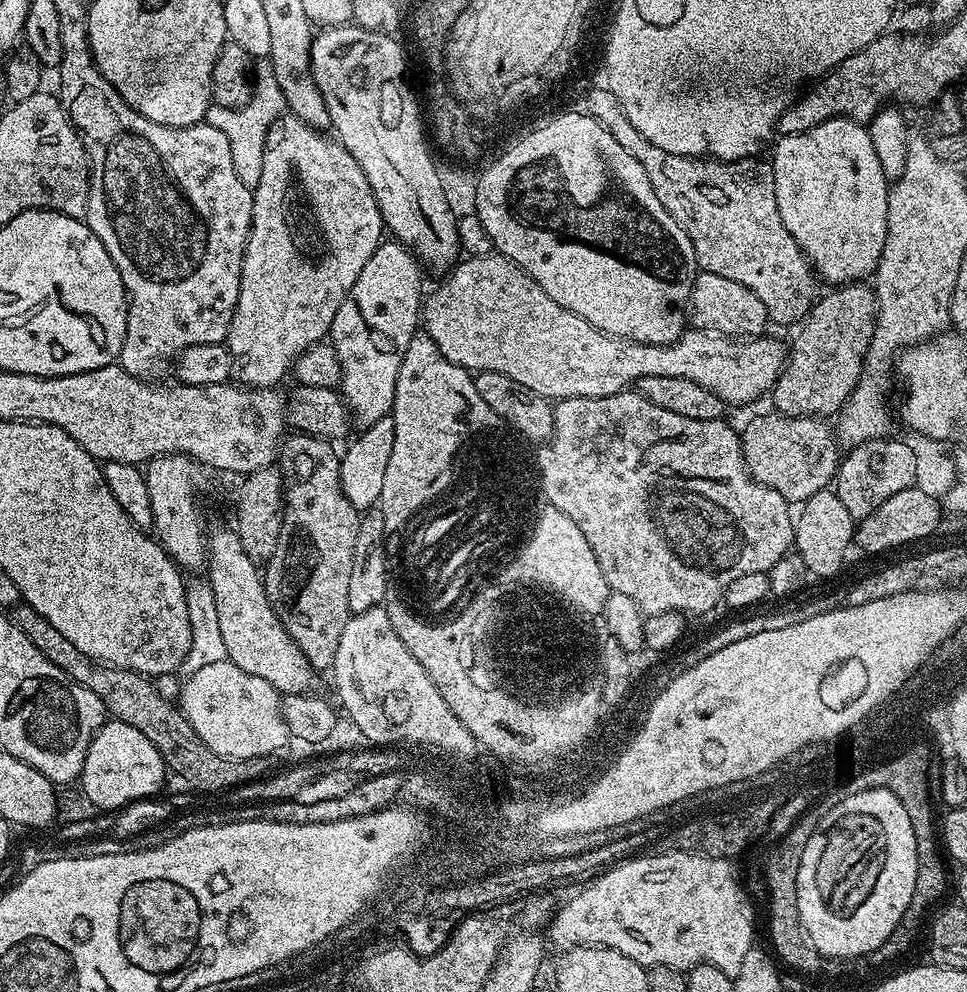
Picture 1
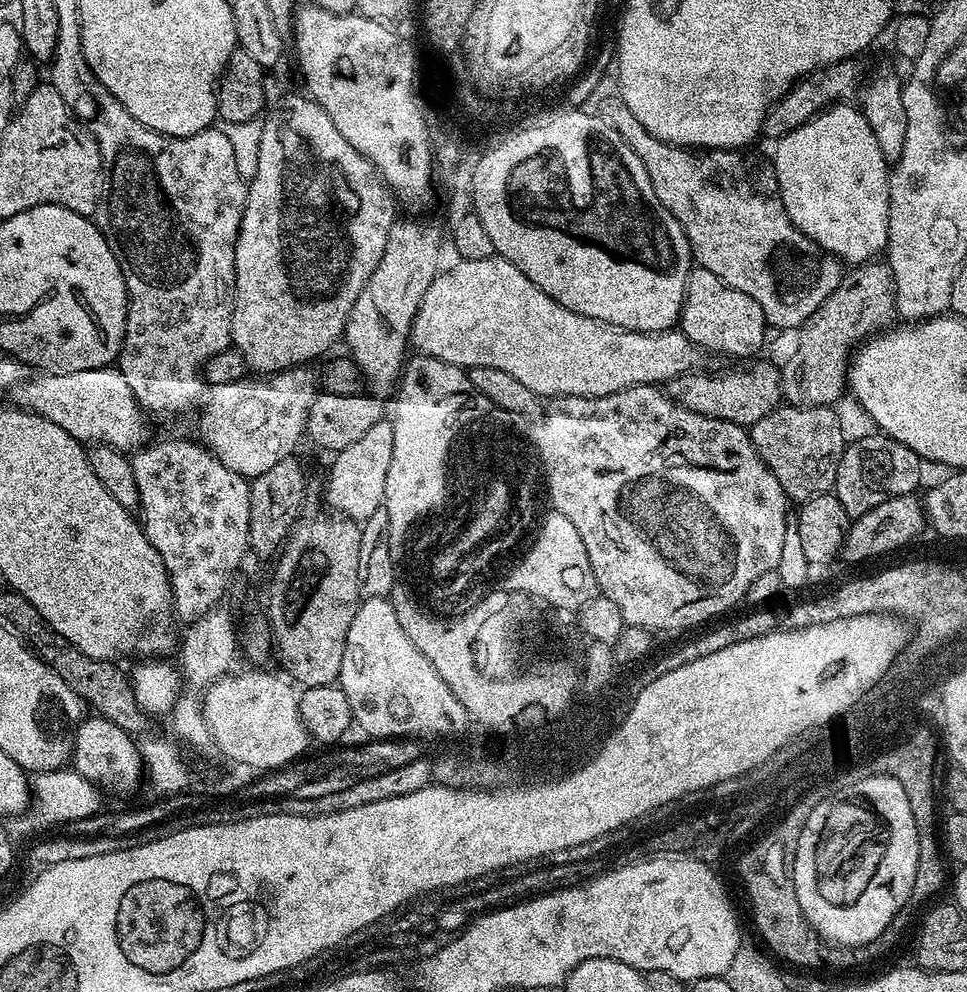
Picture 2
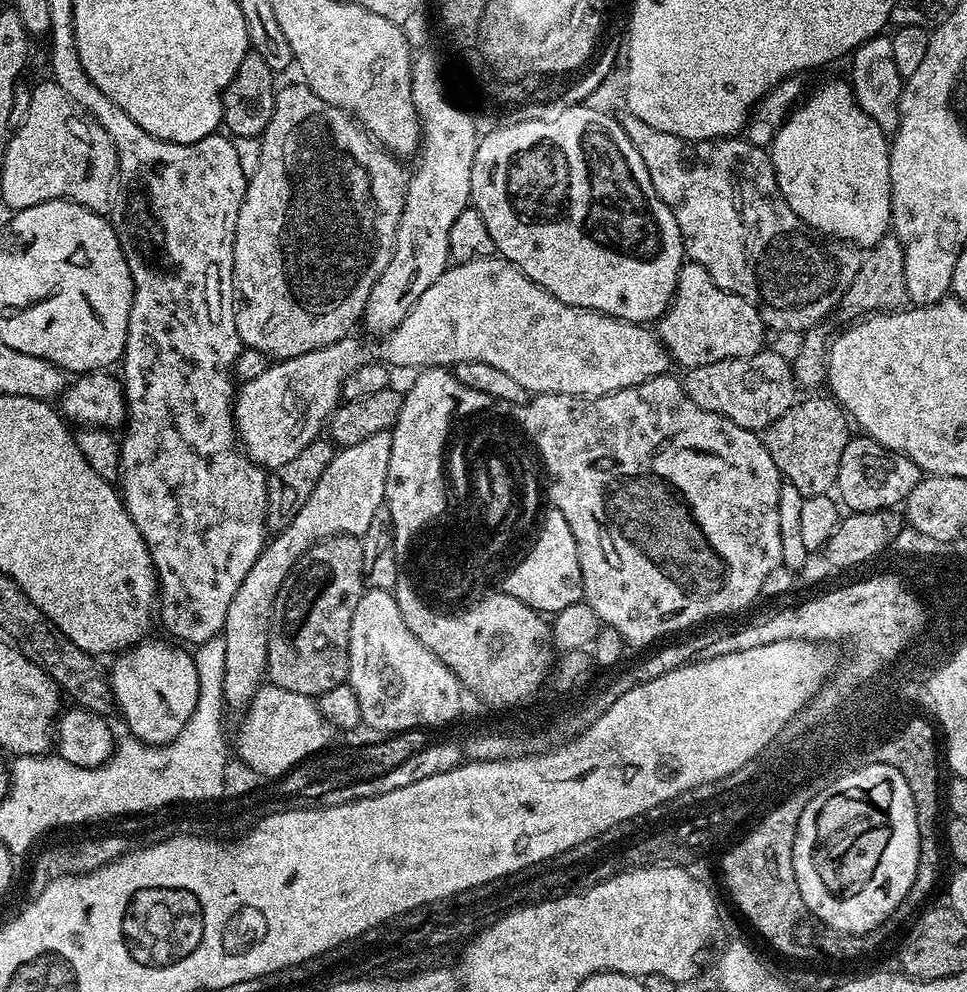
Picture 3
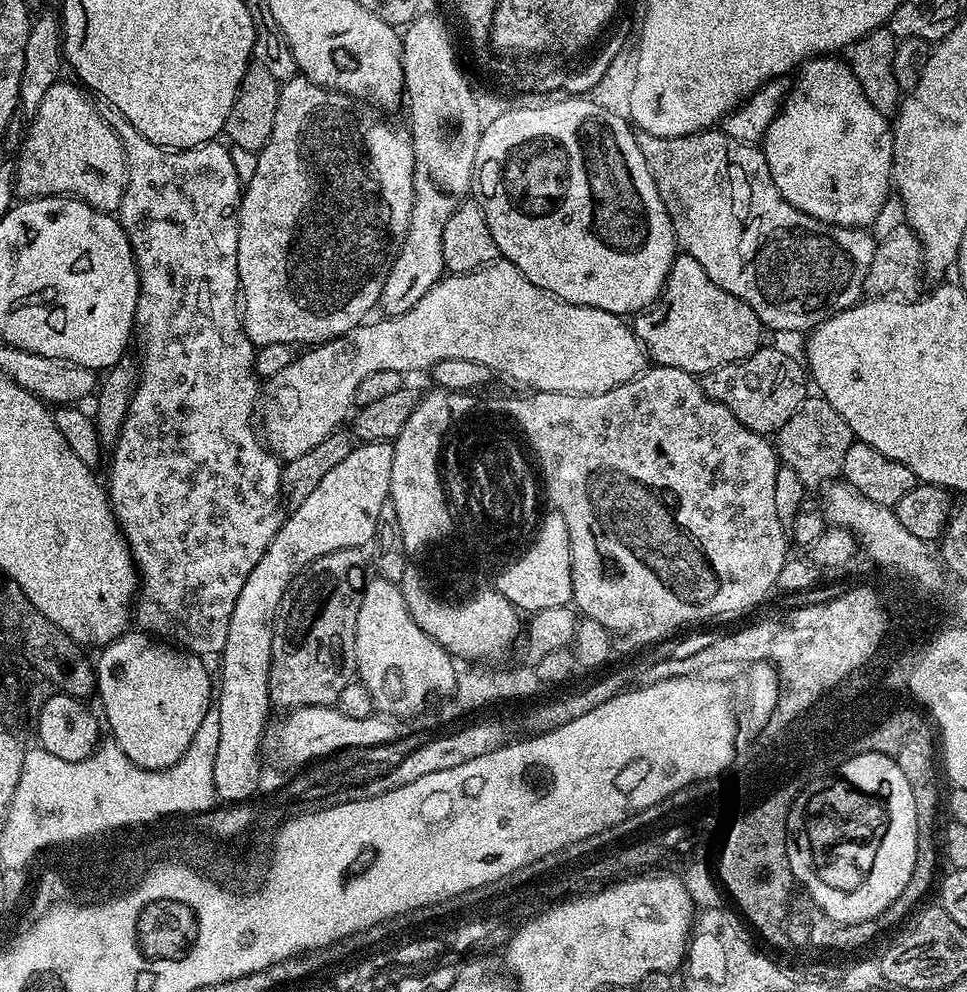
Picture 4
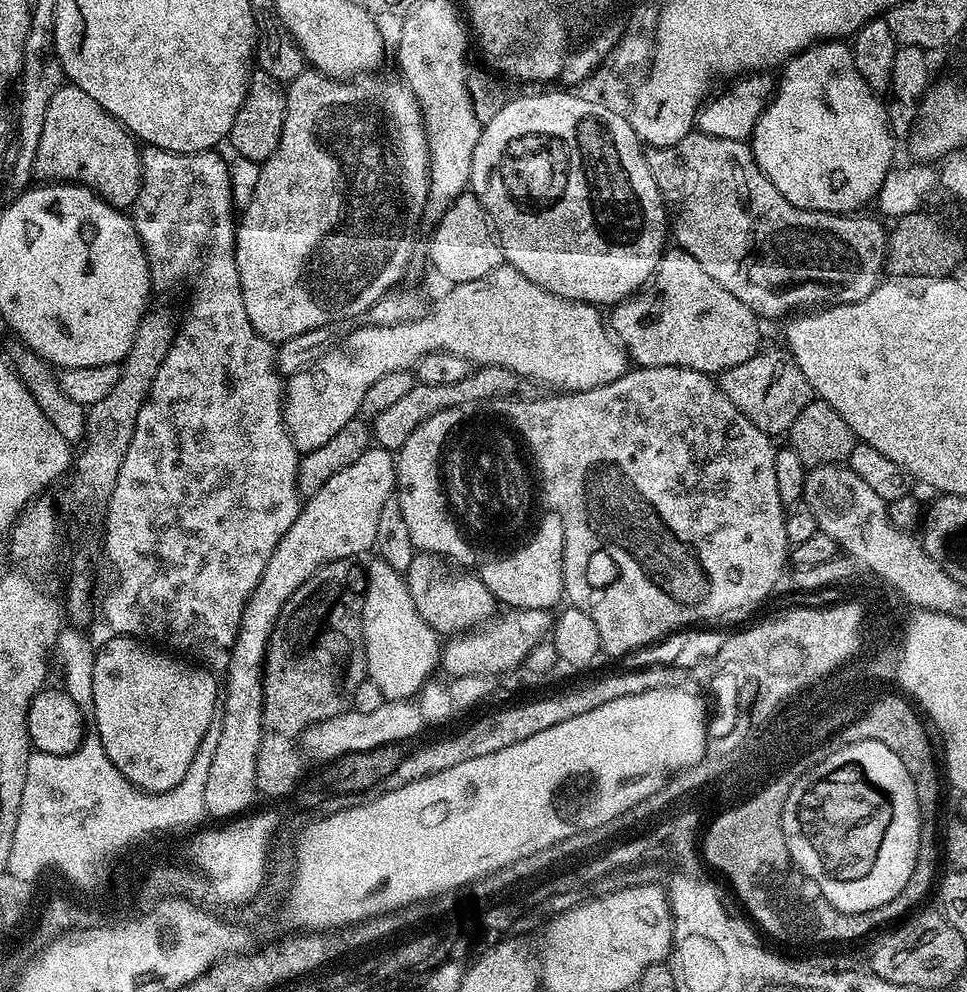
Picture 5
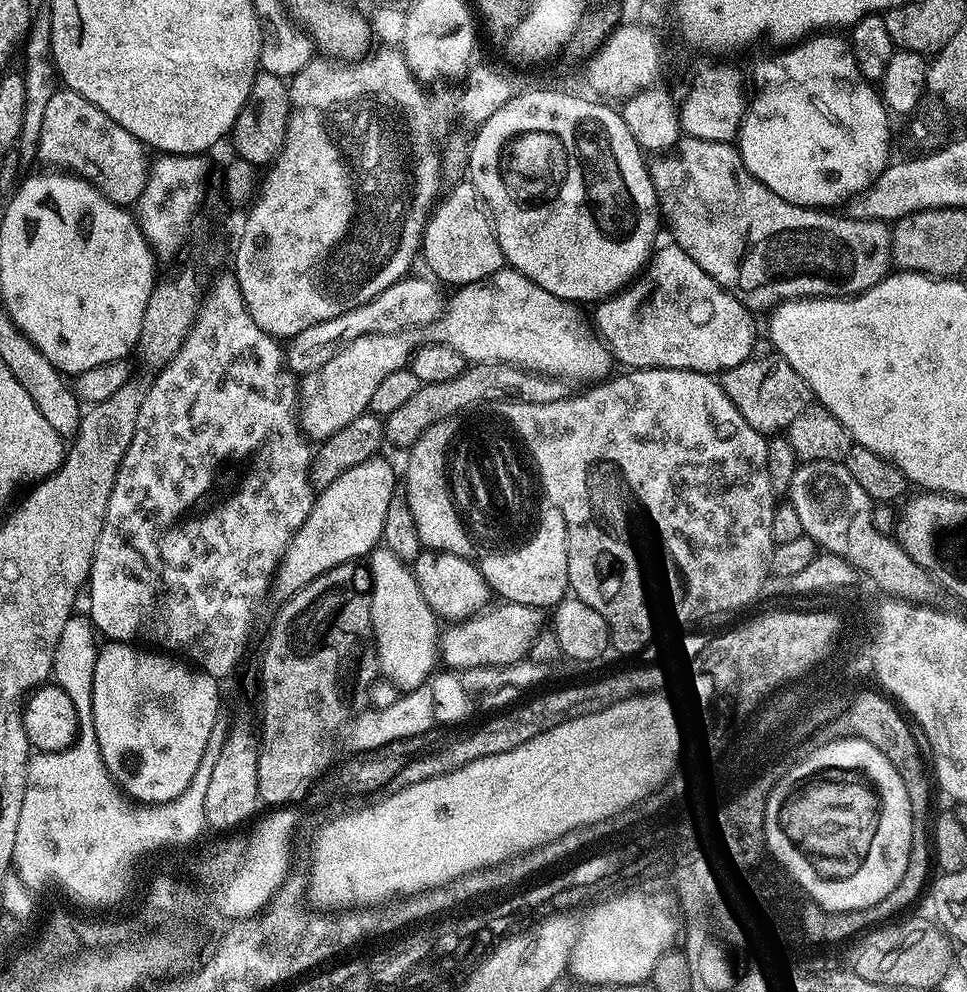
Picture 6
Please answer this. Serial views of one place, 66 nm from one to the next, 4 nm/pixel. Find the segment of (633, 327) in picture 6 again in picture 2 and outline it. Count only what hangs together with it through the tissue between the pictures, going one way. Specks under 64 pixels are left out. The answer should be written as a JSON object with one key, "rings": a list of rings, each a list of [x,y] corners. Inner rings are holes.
{"rings":[[[696,266],[688,274],[684,308],[680,311],[678,328],[691,344],[705,353],[725,352],[728,356],[752,356],[764,344],[766,321],[762,306],[758,306],[750,294],[742,294],[742,290],[726,286],[718,274],[710,274],[710,270]]]}

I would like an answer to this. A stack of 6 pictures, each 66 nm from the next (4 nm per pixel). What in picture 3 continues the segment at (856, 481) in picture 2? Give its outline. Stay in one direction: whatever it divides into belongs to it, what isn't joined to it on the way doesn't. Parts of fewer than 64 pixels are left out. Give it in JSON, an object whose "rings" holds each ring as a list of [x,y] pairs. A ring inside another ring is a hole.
{"rings":[[[856,434],[849,439],[846,450],[842,450],[842,462],[838,462],[835,491],[840,492],[839,503],[849,513],[882,512],[903,505],[904,499],[910,494],[910,490],[914,490],[914,486],[918,486],[921,478],[920,467],[910,462],[910,458],[890,451],[877,440]]]}

